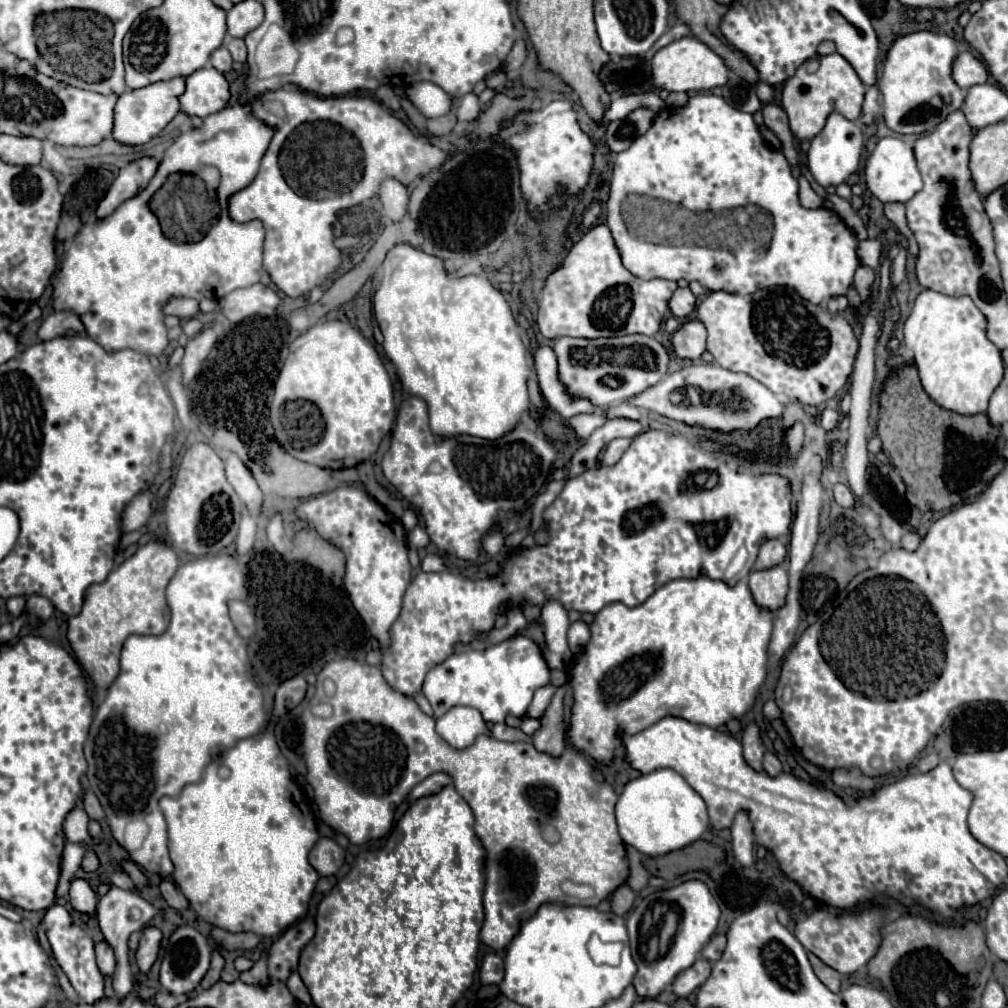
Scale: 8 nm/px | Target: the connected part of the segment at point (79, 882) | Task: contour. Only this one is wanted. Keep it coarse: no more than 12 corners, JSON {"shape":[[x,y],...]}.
{"shape":[[70,879],[68,903],[94,913],[98,895],[86,879]]}

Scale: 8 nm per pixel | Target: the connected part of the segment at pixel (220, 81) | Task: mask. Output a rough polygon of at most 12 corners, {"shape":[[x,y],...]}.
{"shape":[[214,67],[186,79],[180,105],[208,117],[230,99],[228,81]]}

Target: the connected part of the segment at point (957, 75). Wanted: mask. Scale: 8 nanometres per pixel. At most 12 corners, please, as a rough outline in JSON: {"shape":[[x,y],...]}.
{"shape":[[970,51],[952,67],[954,81],[968,89],[988,81],[988,69]]}

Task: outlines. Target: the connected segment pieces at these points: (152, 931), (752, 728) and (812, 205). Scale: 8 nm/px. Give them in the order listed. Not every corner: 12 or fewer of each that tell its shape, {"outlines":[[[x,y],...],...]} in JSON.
{"outlines":[[[142,931],[136,961],[142,973],[150,971],[158,957],[162,931]],[[756,725],[744,729],[744,759],[762,771],[764,745]],[[800,177],[800,203],[806,209],[822,207],[824,199]]]}

